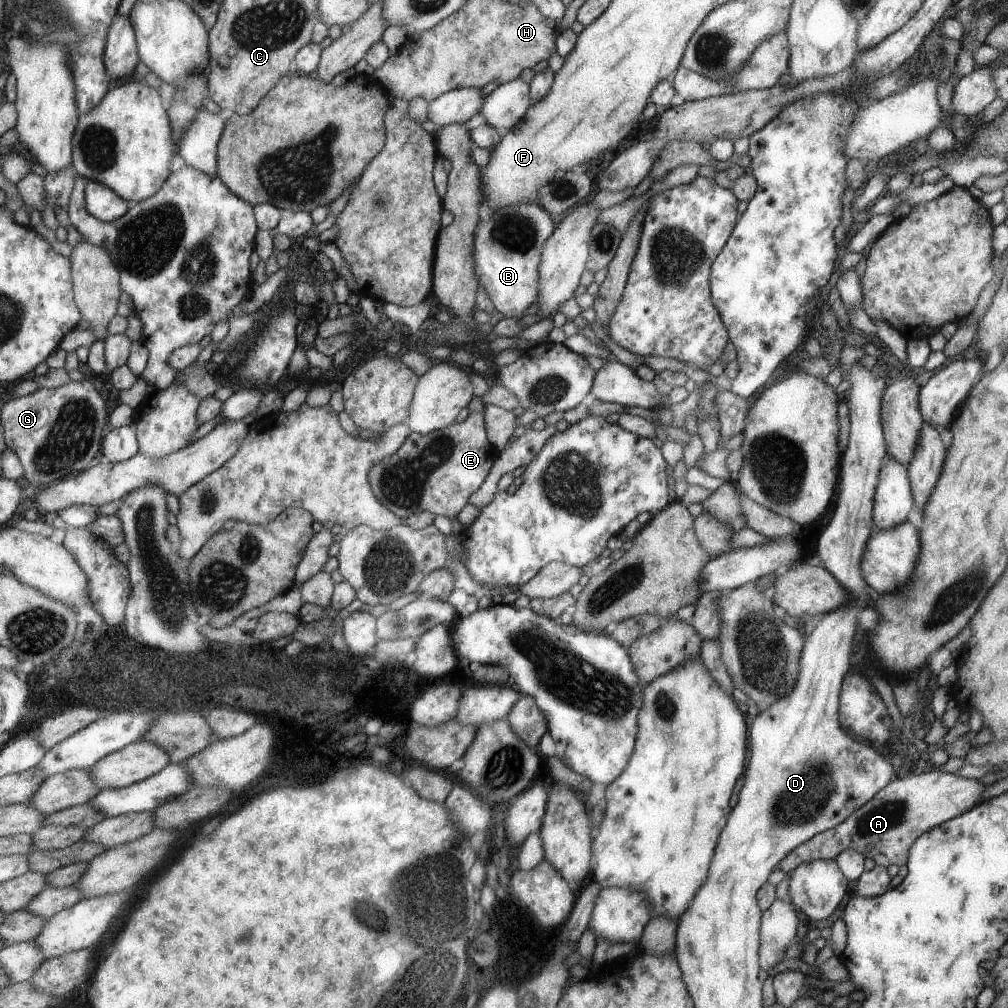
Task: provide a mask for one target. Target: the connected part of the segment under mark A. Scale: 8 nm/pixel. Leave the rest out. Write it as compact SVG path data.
M918 768L904 778L895 778L888 786L885 786L876 797L868 804L861 806L840 825L834 829L828 829L812 837L809 841L797 846L788 856L782 860L778 868L785 873L797 868L802 863L812 862L816 859L835 859L848 849L860 851L866 858L875 860L876 865L888 867L890 864L904 866L909 860L911 847L922 836L938 825L945 824L954 817L961 815L976 804L984 801L980 794L987 786L983 786L977 779L965 779L952 773L945 773L940 768L931 771L926 768Z

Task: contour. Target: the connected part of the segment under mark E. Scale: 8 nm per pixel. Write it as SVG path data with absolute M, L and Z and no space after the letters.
M469 414L462 423L447 426L428 434L411 432L404 444L392 457L380 461L370 474L371 486L377 498L400 518L414 515L418 511L430 511L456 519L458 512L468 504L470 494L474 494L486 482L496 462L496 447L490 442L484 427L483 414Z

